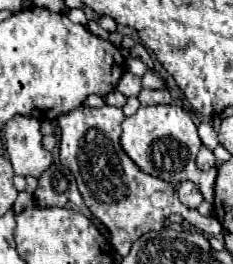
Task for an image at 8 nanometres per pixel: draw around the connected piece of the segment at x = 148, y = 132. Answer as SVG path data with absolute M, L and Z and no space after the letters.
M174 104L168 106L140 106L134 116L124 118L122 122L122 148L130 156L130 160L146 174L156 176L170 184L180 184L184 180L192 180L200 186L204 200L214 200L214 180L216 174L202 172L196 168L196 154L202 146L196 126L192 118Z

